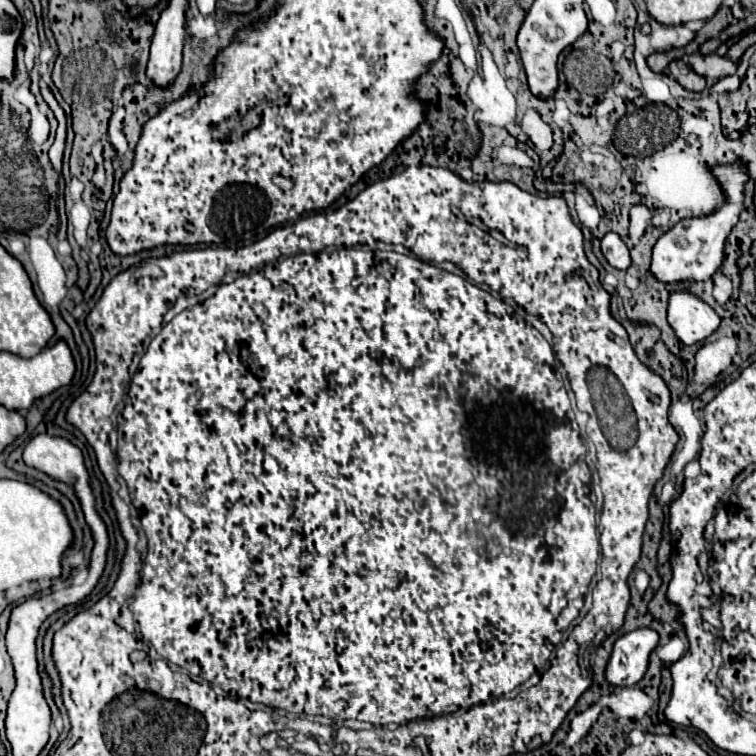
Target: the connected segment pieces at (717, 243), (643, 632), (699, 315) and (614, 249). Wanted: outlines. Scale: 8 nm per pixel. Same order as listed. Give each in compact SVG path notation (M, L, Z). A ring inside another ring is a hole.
M742 163L736 165L718 165L712 171L726 193L726 205L720 211L714 211L706 217L692 217L678 221L670 231L666 231L658 243L654 245L654 255L650 263L650 273L662 283L686 283L686 281L706 281L710 279L722 265L724 243L738 223L738 215L742 211L742 189L748 175L742 169Z
M644 627L622 635L606 665L606 681L616 687L636 685L648 665L648 655L658 645L658 633Z
M682 291L670 295L668 323L680 343L696 345L718 329L720 317L702 299Z
M606 233L600 241L602 253L606 261L616 269L628 269L630 267L630 253L628 247L622 243L622 239L616 233Z

